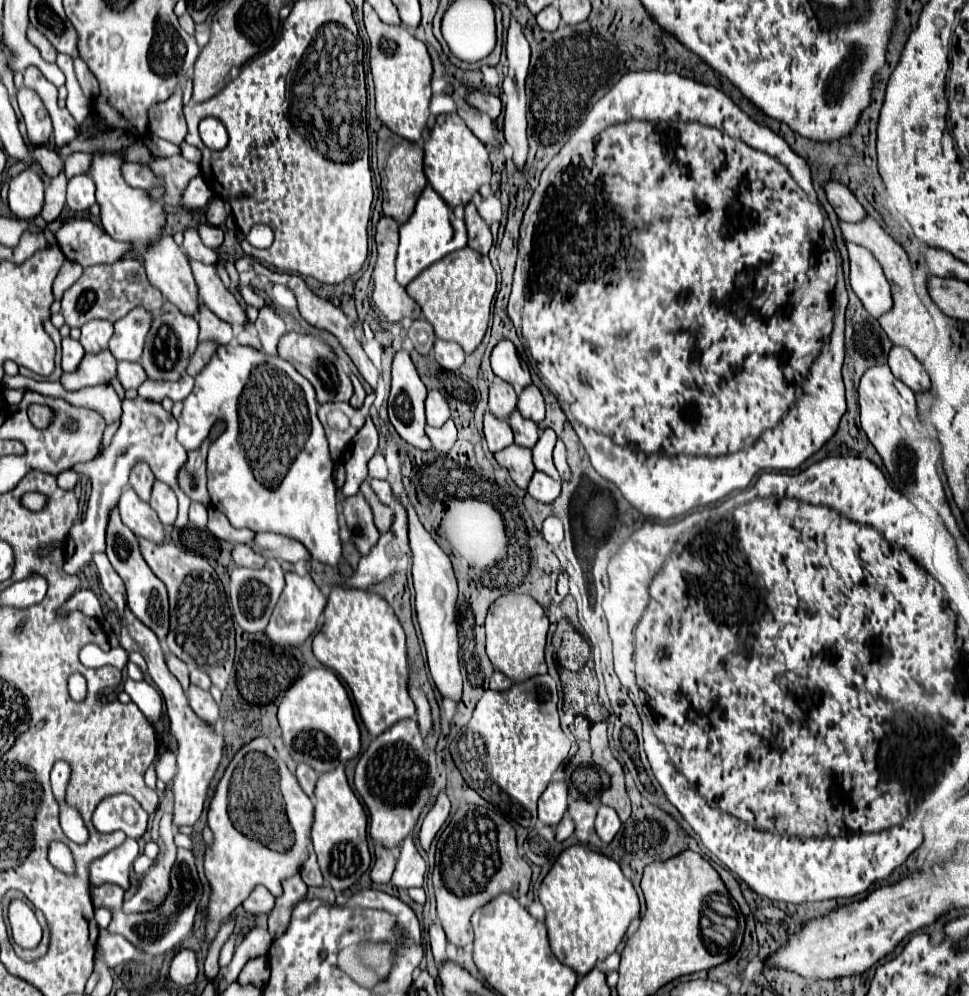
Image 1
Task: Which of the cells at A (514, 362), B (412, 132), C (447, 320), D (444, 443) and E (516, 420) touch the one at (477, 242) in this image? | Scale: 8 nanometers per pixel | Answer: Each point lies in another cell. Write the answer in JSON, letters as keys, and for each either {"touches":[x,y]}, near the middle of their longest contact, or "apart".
{"A":"apart","B":"apart","C":{"touches":[476,250]},"D":"apart","E":"apart"}

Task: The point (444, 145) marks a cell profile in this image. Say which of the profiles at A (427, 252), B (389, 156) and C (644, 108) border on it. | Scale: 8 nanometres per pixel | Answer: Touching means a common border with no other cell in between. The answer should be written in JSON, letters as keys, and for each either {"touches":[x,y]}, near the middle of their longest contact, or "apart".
{"A":{"touches":[439,195]},"B":{"touches":[422,164]},"C":"apart"}

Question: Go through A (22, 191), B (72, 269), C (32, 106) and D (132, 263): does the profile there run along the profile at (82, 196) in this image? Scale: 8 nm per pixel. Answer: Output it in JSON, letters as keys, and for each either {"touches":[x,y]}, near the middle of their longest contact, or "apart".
{"A":"apart","B":"apart","C":"apart","D":"apart"}

